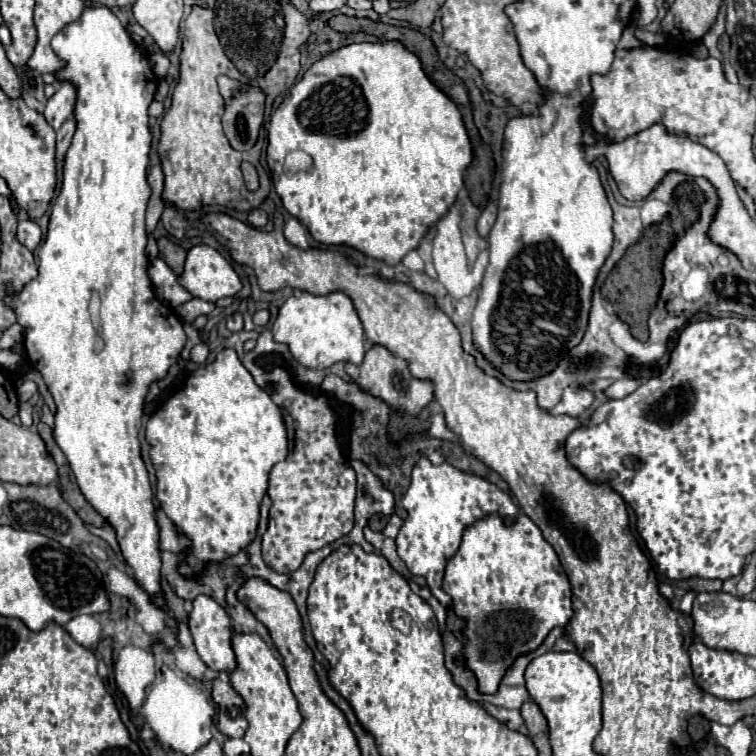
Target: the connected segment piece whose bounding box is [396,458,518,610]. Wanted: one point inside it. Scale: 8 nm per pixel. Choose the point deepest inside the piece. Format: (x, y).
(441, 501)

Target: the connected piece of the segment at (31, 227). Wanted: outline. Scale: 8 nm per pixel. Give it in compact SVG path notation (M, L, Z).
M24 220L18 224L18 240L28 250L36 250L36 246L42 240L42 230L34 220Z

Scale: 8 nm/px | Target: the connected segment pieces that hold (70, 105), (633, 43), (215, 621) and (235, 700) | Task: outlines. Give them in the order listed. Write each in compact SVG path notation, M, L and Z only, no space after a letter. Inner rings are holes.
M64 80L58 88L58 92L48 100L44 116L48 124L58 130L66 118L74 114L74 104L76 104L76 86L68 80Z
M628 24L622 32L622 38L618 42L618 48L636 48L636 46L642 46L642 42L634 36L634 28Z
M198 596L188 620L194 646L208 668L232 672L236 656L232 650L232 624L226 610L208 596Z
M216 678L212 686L212 700L218 706L218 730L228 738L242 738L248 722L244 718L246 704L240 694L228 682Z

